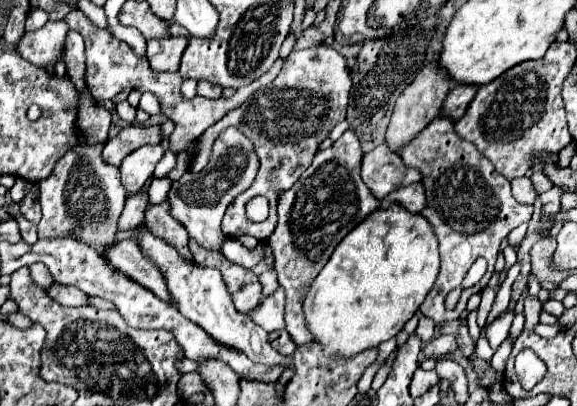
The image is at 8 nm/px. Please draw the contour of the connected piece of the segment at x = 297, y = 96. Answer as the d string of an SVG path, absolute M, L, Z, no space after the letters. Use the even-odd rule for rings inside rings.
M318 45L304 51L292 51L284 59L280 75L270 85L258 89L244 105L228 111L228 115L224 115L218 123L214 123L210 129L206 129L200 135L198 139L200 151L196 157L190 159L190 167L188 167L188 171L192 173L198 173L204 169L204 165L210 159L212 143L226 127L238 127L254 143L256 153L260 157L260 171L256 181L228 207L222 219L222 233L226 237L252 235L258 241L266 241L272 235L276 227L276 205L278 205L280 191L288 191L308 169L308 165L318 153L320 143L330 135L332 123L336 125L342 119L346 119L350 87L352 87L352 79L348 73L346 59L334 47ZM258 195L264 195L270 201L270 215L262 223L252 223L246 217L244 207L252 197L258 197Z

